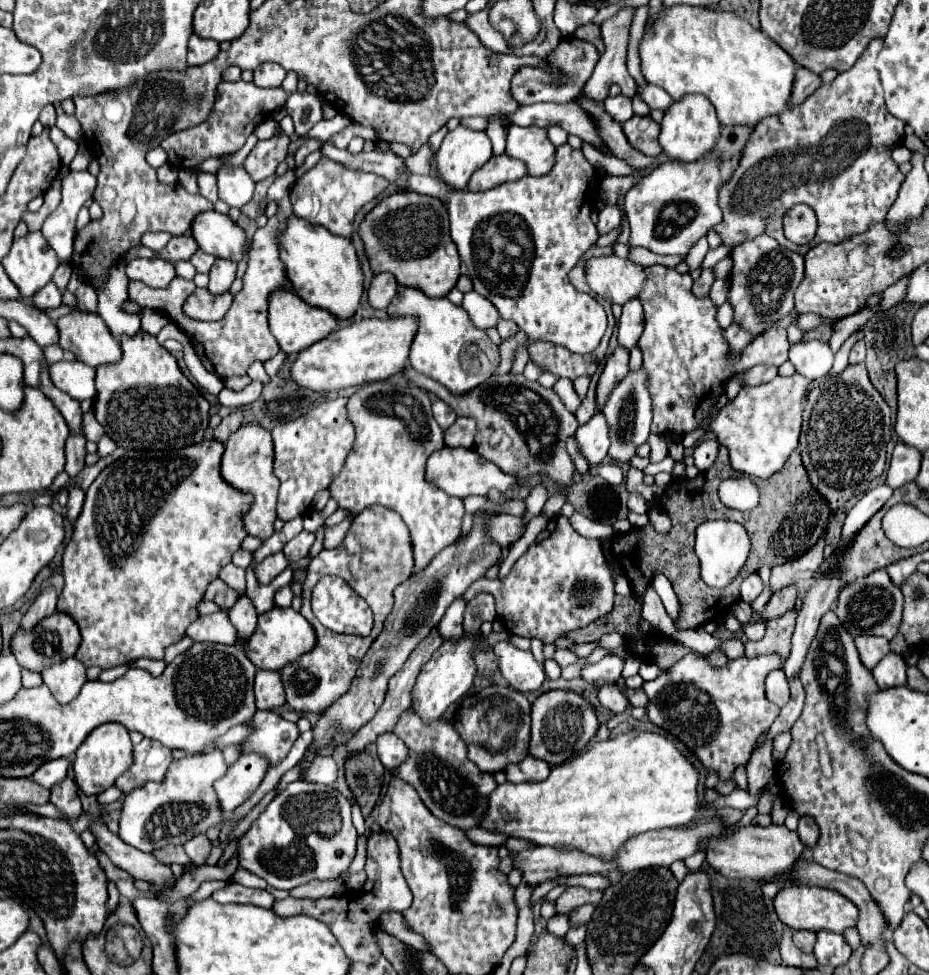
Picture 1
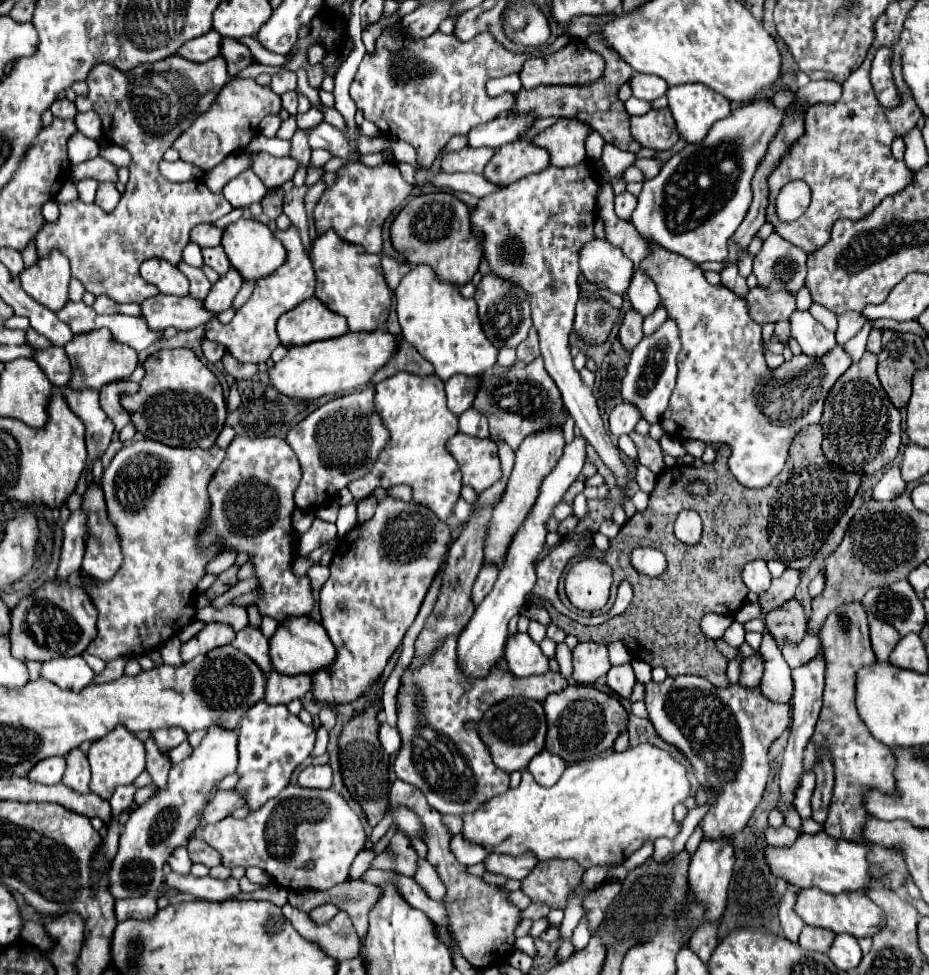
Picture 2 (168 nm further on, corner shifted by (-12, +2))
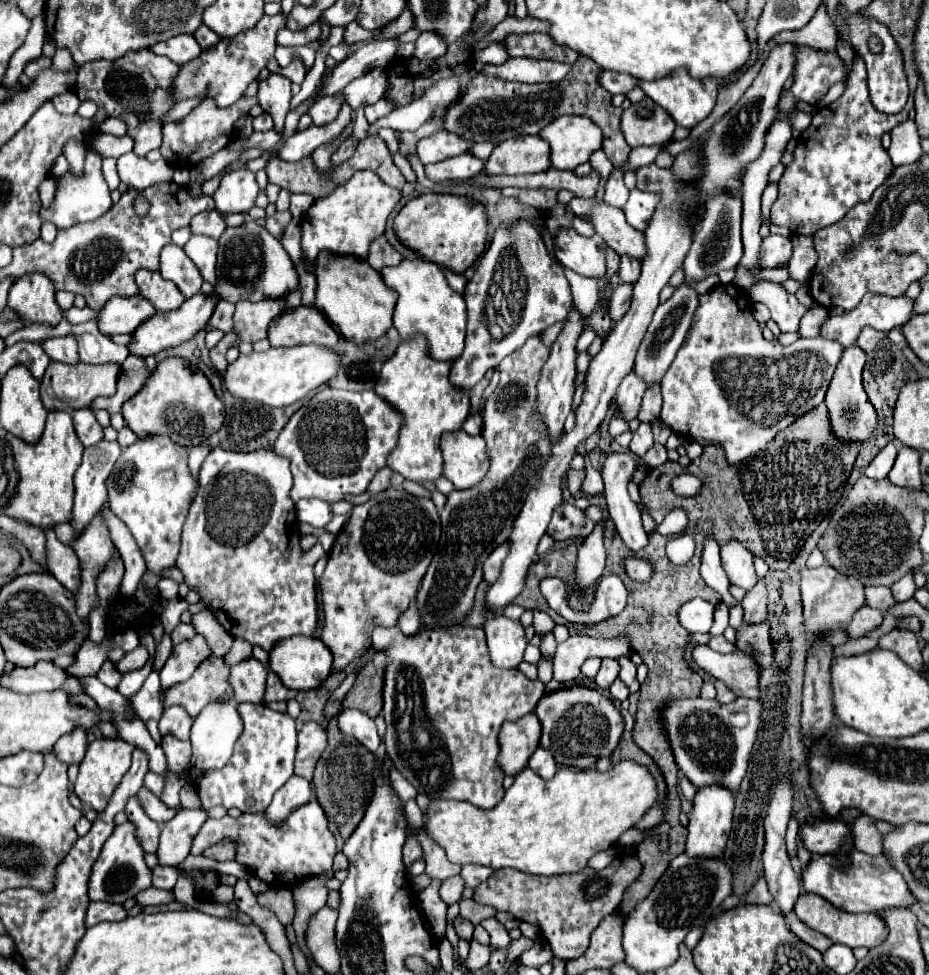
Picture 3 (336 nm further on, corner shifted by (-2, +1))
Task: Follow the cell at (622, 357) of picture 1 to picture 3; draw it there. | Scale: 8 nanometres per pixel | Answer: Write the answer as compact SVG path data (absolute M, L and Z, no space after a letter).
M620 283L612 293L612 299L608 305L608 315L612 321L620 321L626 315L630 307L630 299L632 299L632 287L626 283Z

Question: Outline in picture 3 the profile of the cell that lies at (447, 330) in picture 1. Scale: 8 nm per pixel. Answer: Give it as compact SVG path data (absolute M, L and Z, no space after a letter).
M404 259L398 267L386 267L382 271L384 283L398 293L394 309L394 327L402 339L424 335L428 343L428 355L434 361L456 361L464 351L466 337L466 303L464 297L450 289L440 265L424 259Z

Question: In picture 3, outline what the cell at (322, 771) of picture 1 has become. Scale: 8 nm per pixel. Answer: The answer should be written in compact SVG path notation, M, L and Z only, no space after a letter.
M292 775L276 793L266 809L266 817L274 823L282 821L294 807L300 807L302 803L308 803L312 797L312 783L306 781L304 777Z

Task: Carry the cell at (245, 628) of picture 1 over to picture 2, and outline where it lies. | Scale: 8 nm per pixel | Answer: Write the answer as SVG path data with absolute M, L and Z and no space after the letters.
M246 626L244 630L237 632L232 646L236 650L242 650L248 658L252 658L252 662L256 662L260 666L260 670L264 670L264 676L268 676L272 672L268 640L262 636L262 632L258 628Z

